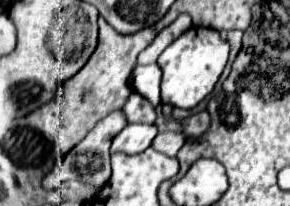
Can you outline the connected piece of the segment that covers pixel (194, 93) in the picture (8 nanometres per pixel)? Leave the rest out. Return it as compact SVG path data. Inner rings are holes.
M191 27L159 55L157 63L163 71L161 99L173 103L179 109L193 109L213 91L215 83L223 73L227 57L229 57L229 43L223 41L215 29Z

